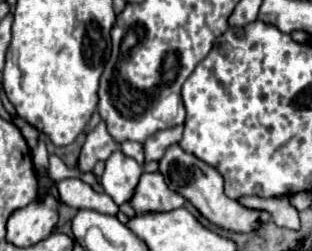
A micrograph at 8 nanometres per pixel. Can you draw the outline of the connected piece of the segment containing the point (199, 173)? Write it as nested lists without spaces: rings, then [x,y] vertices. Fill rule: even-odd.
[[[170,145],[164,153],[164,157],[158,163],[158,171],[164,175],[168,187],[182,197],[186,197],[210,223],[222,227],[222,229],[232,229],[238,233],[250,233],[256,229],[260,223],[268,221],[270,215],[266,211],[254,211],[242,207],[238,201],[232,201],[224,195],[224,179],[222,175],[208,163],[196,159],[194,155],[188,155],[186,151],[180,149],[180,145]]]

